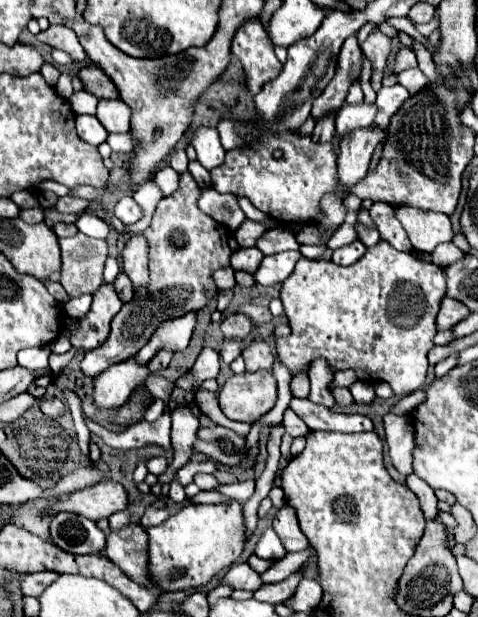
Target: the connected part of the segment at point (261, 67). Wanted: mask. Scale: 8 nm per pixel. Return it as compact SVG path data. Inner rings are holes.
M258 19L246 21L234 41L232 41L232 53L240 59L244 69L244 83L252 95L256 95L264 83L272 81L280 75L282 63L274 55L274 45L264 33L264 27Z

